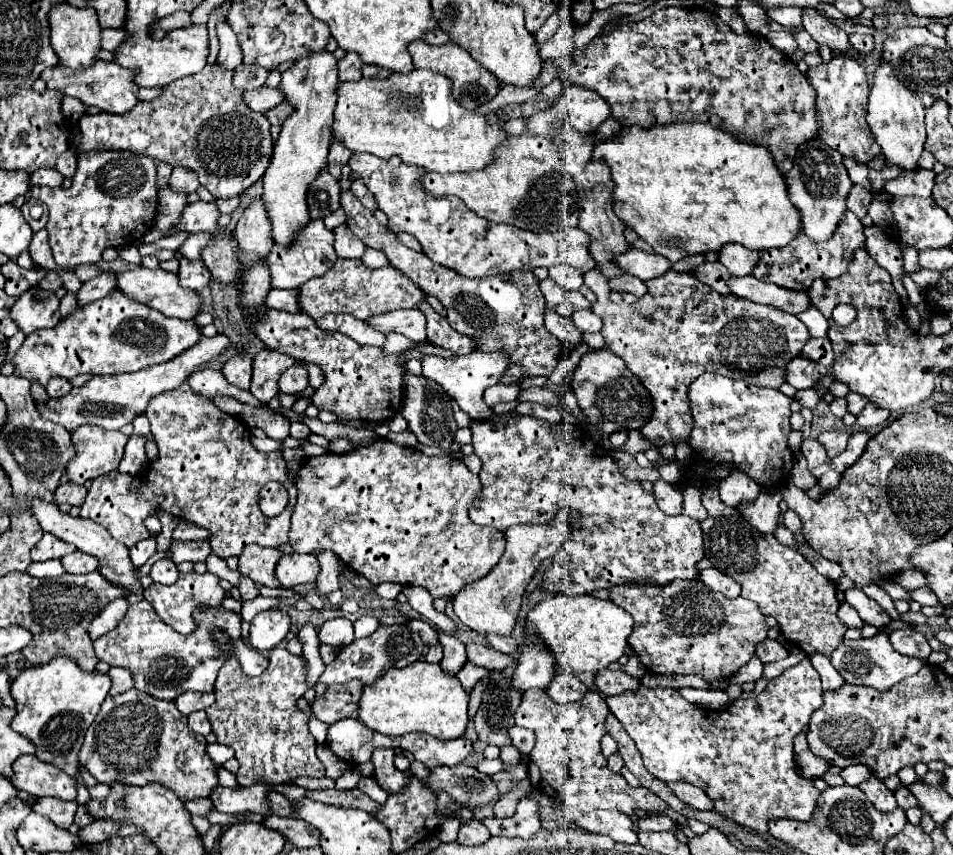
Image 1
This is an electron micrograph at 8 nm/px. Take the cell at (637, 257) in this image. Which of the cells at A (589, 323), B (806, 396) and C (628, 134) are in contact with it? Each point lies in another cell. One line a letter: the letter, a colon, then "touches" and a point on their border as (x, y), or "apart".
A: apart
B: apart
C: touches (663, 256)

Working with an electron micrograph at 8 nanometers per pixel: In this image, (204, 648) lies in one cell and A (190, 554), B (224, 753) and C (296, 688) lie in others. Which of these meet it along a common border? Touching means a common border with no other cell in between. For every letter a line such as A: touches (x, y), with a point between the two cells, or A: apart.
A: apart
B: apart
C: touches (234, 654)

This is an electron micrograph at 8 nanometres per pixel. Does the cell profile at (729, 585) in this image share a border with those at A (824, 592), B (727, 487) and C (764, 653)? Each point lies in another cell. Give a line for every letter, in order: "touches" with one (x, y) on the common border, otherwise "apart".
A: touches (731, 577)
B: apart
C: apart

